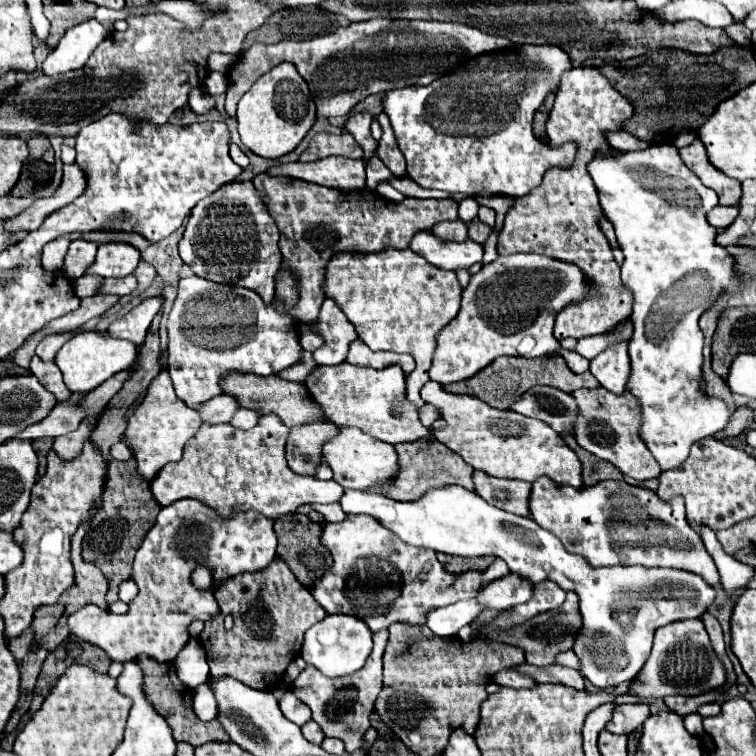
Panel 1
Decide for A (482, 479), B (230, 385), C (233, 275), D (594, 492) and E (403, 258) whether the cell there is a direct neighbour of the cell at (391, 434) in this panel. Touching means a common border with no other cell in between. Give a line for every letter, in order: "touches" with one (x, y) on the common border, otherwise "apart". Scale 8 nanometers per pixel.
A: apart
B: touches (314, 400)
C: apart
D: apart
E: touches (406, 397)

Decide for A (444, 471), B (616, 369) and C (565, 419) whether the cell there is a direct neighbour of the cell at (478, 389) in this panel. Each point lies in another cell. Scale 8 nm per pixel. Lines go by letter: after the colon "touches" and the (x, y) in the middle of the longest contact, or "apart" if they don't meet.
A: apart
B: touches (595, 377)
C: touches (540, 385)

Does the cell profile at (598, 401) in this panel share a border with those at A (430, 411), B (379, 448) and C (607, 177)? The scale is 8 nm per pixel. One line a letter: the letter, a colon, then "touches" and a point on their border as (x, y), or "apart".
A: apart
B: apart
C: touches (639, 428)

